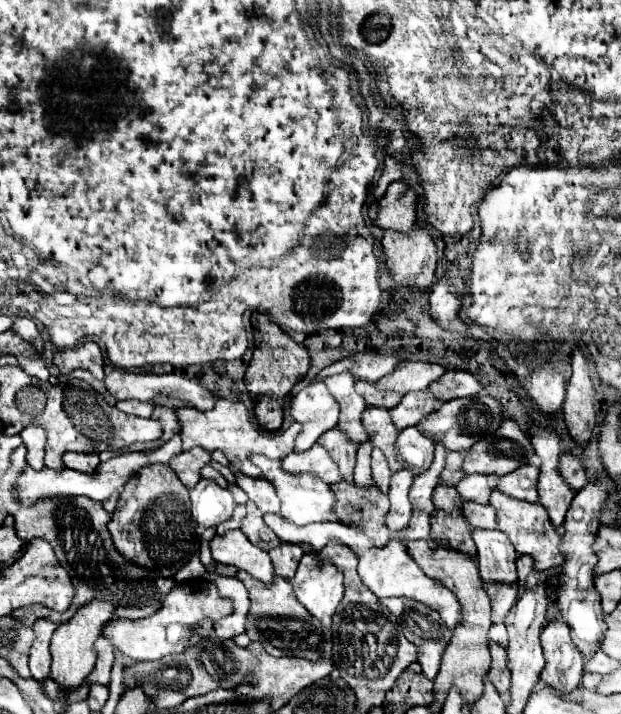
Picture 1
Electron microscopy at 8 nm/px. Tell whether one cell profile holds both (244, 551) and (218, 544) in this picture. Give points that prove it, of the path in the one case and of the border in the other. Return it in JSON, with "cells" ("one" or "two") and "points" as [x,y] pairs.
{"cells":"one","points":[[231,547]]}

